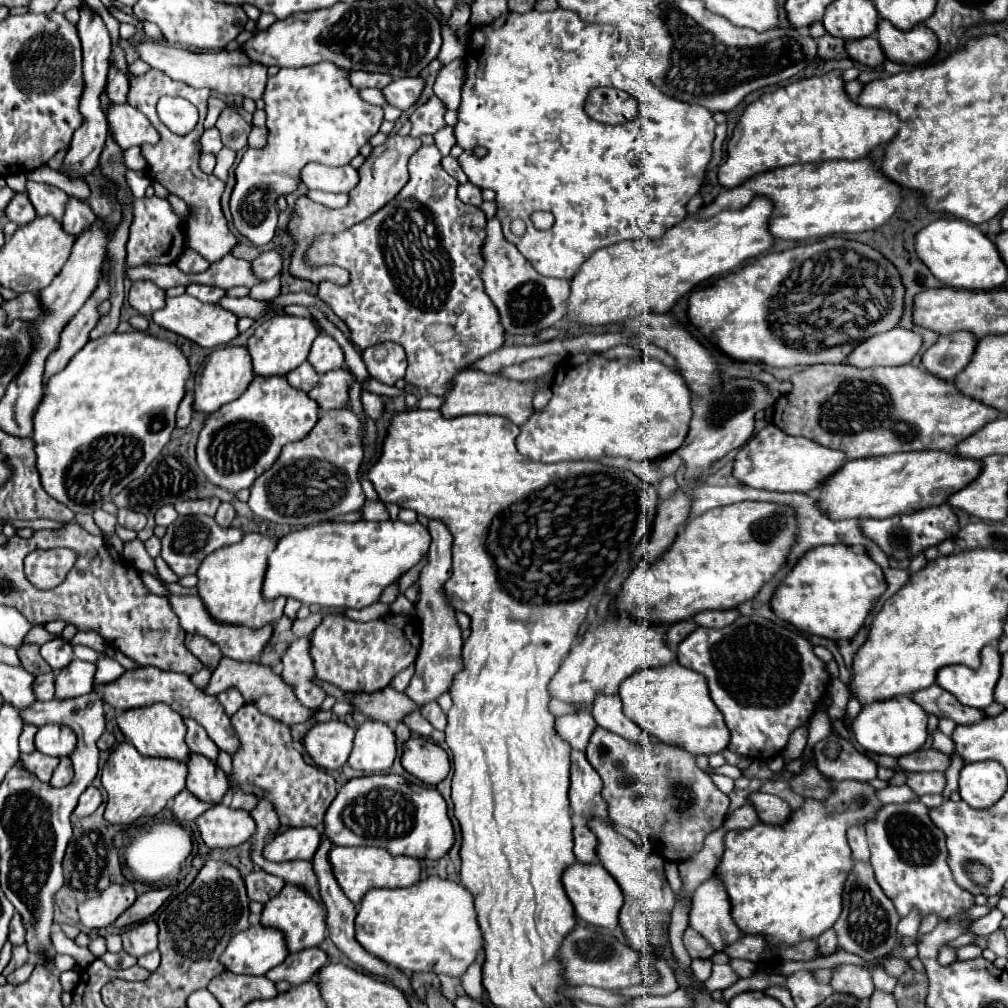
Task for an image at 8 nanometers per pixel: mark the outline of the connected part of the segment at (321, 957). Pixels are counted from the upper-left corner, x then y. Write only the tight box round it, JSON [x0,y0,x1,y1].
[266,947,328,985]

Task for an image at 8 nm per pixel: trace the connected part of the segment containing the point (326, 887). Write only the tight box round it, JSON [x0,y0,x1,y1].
[312,835,414,993]

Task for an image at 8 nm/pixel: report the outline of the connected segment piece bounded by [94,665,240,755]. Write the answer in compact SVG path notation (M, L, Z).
M138 667L138 669L128 669L120 679L112 681L112 683L104 683L104 685L94 685L94 691L102 697L102 701L116 709L116 711L124 711L124 709L134 709L134 707L144 707L144 705L152 705L152 703L166 703L170 707L182 707L178 711L188 711L188 713L180 713L182 717L192 717L194 721L198 721L210 735L210 739L220 747L224 749L226 753L234 753L240 743L236 741L236 733L232 729L232 723L230 723L230 717L226 715L224 707L220 705L220 701L216 697L210 697L210 695L204 695L192 681L188 675L182 675L182 673L172 673L172 671L162 671L162 669L156 669L156 667Z

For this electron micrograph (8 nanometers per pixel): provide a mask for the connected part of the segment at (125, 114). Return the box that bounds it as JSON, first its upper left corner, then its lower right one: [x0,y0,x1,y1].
[106,103,160,149]

